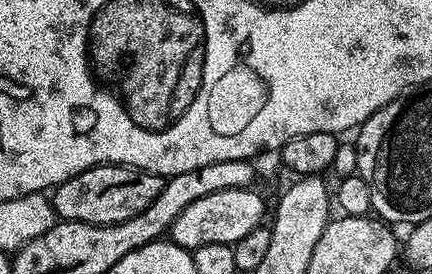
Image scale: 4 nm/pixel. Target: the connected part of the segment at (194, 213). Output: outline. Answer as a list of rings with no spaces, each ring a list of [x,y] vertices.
[[[251,188],[227,189],[214,191],[210,195],[202,195],[202,199],[194,199],[178,219],[174,219],[170,230],[171,240],[189,251],[202,247],[202,243],[226,243],[235,245],[242,235],[250,235],[250,231],[261,228],[264,217],[264,201]]]

